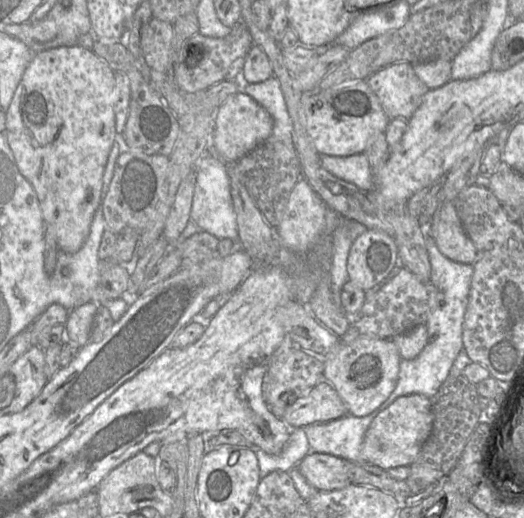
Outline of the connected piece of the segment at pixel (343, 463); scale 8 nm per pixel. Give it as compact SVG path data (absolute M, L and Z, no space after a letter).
M309 453L297 465L316 491L333 491L349 484L350 461L323 453Z

